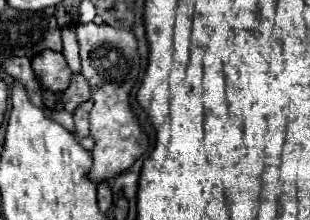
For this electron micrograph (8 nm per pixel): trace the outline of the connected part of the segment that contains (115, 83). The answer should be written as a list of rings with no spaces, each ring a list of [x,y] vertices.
[[[80,24],[76,28],[80,58],[82,58],[82,74],[90,82],[94,108],[90,112],[90,128],[96,146],[92,150],[94,166],[90,178],[94,182],[114,180],[118,174],[126,172],[146,150],[148,136],[142,130],[136,114],[130,106],[130,90],[136,80],[142,76],[142,58],[138,54],[138,40],[132,30],[112,28],[106,24]]]

